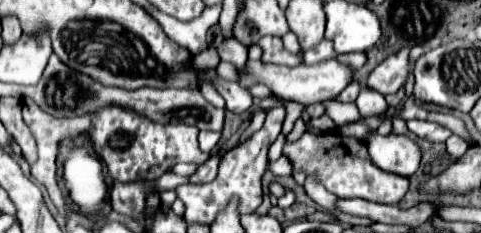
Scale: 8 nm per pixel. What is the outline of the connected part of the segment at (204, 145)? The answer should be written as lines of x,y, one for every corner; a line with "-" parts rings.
201,132
201,134
199,134
199,148
201,148
203,152
211,152
211,150
217,146
219,136
221,136
221,134
217,134
217,132

